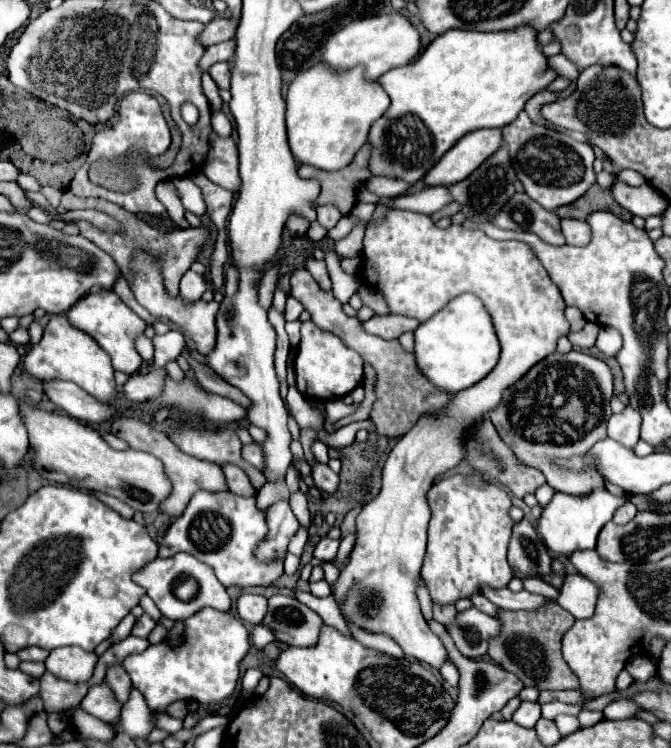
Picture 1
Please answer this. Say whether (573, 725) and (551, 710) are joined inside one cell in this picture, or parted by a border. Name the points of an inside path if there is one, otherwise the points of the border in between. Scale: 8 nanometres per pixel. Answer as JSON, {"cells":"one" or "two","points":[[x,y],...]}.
{"cells":"two","points":[[553,720],[558,715],[561,714],[570,714],[577,716]]}

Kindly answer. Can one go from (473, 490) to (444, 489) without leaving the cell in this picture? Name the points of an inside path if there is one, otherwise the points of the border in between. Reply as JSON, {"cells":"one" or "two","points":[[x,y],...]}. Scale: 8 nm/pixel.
{"cells":"one","points":[[448,485]]}

